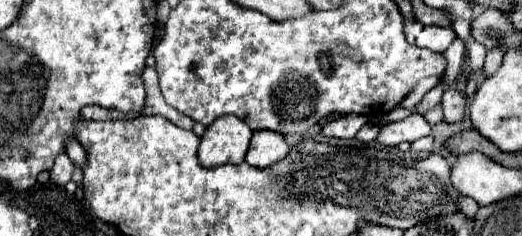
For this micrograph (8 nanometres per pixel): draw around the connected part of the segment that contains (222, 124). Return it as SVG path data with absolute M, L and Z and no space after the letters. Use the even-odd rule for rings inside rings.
M222 116L206 126L200 146L198 160L202 166L222 166L222 164L242 164L252 130L234 116Z

